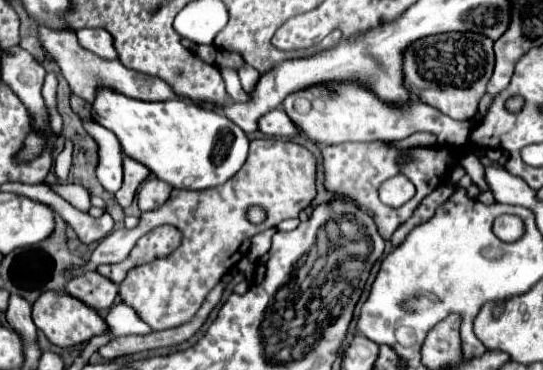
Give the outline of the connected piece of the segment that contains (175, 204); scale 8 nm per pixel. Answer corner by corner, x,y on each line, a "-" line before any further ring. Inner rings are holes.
282,138
252,140
248,160
228,182
202,192
172,190
168,202
158,210
144,212
136,228
120,228
100,240
88,262
90,268
86,270
96,266
96,254
130,254
134,244
154,226
176,226
182,232
180,246
164,258
132,268
126,280
120,284
120,298
128,306
136,308
140,318
144,318
152,330
182,326
196,314
220,278
242,258
242,250
244,256
248,254
250,238
254,234
274,228
286,218
298,218
300,210
304,210
316,196
314,180
316,158
304,146
-
252,204
268,210
268,218
262,226
254,226
246,220
246,208

